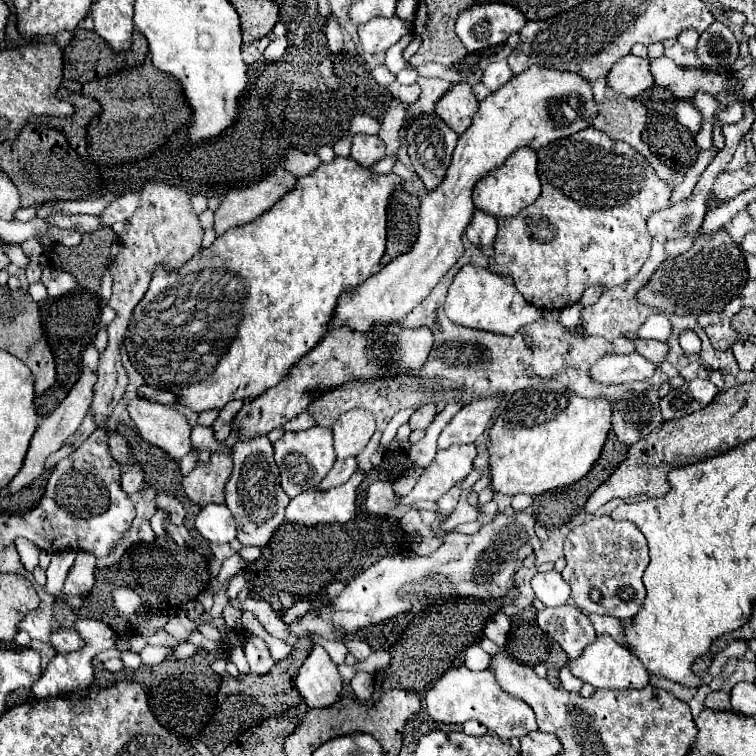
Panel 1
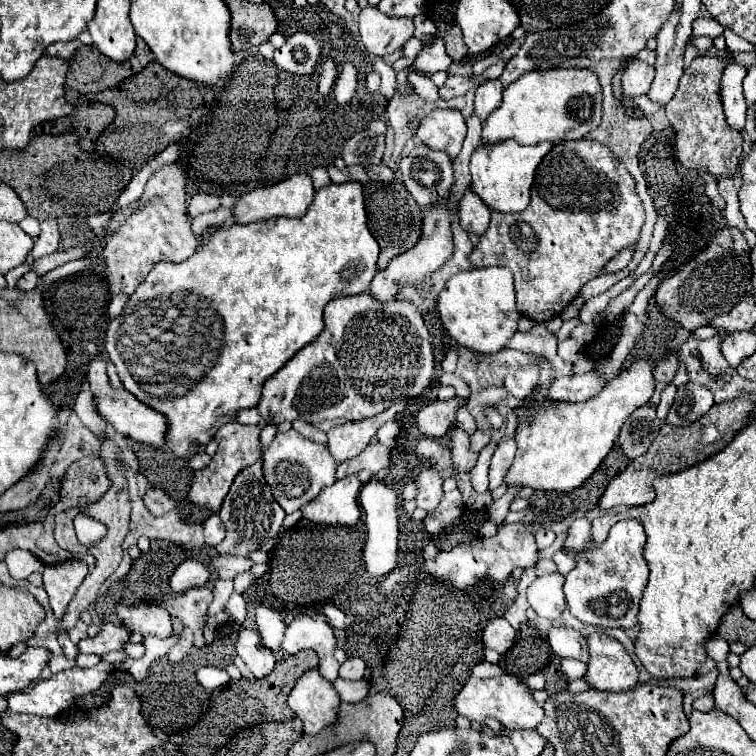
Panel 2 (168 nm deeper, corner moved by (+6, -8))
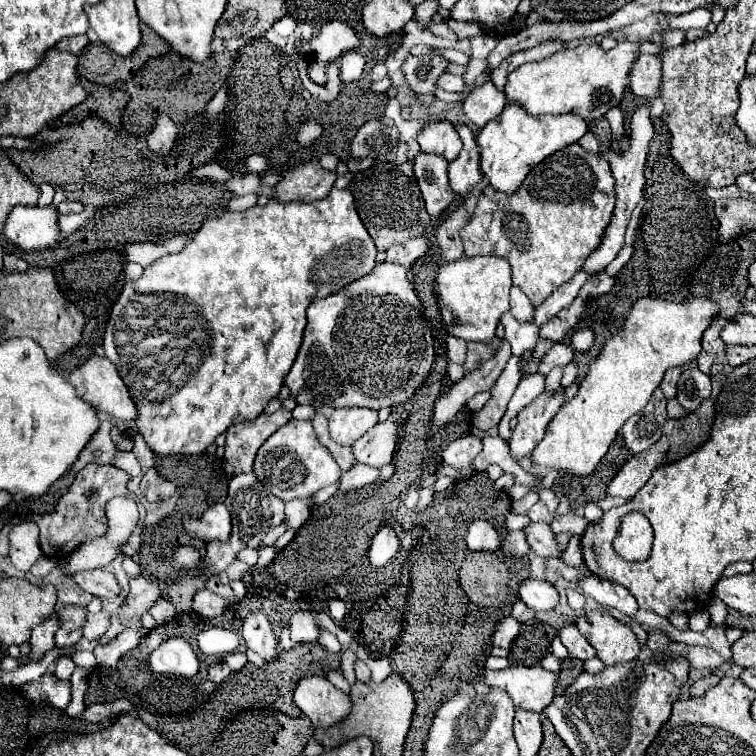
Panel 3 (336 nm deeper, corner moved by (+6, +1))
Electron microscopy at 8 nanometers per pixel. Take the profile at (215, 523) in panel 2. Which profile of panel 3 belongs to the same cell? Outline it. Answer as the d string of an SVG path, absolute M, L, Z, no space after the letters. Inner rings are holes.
M216 503L202 515L202 519L188 521L188 529L204 541L214 541L214 539L226 541L230 535L230 529L232 529L230 513L222 503Z

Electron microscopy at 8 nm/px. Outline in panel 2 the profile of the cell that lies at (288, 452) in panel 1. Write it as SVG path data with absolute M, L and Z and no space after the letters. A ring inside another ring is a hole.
M296 430L276 434L274 442L264 450L262 470L268 486L272 488L274 500L288 514L298 510L306 502L314 500L324 486L330 486L336 482L336 460L330 456L328 448L324 444L316 444L304 438Z

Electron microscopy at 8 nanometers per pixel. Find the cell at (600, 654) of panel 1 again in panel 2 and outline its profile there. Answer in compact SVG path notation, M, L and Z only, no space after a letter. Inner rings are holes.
M604 632L586 636L590 646L590 662L586 678L592 688L622 692L638 682L638 670L626 648Z

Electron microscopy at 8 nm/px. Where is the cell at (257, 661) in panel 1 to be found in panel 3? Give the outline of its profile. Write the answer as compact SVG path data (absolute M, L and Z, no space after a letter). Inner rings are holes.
M250 613L242 623L242 637L248 649L256 651L264 661L274 659L276 655L276 639L272 625L264 613Z

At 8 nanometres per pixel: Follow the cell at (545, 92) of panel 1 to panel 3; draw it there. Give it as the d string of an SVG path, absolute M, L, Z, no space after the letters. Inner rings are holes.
M618 43L614 49L604 51L600 45L582 45L562 49L548 59L532 61L508 75L504 95L508 103L518 103L528 115L566 115L574 113L584 121L596 121L606 115L612 105L618 105L624 89L628 87L628 71L638 57L636 43Z

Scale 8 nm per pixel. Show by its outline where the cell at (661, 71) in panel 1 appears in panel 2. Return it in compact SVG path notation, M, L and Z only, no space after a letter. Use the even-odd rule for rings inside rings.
M732 62L722 76L722 106L726 120L732 128L744 130L744 116L746 116L746 98L742 92L742 80L746 76L746 68Z

